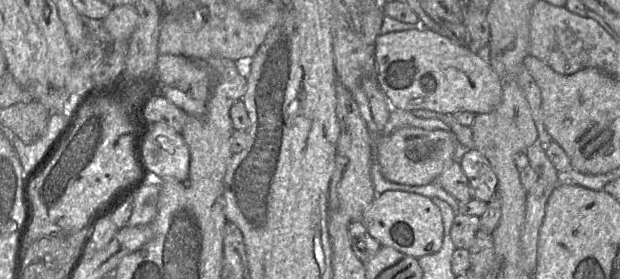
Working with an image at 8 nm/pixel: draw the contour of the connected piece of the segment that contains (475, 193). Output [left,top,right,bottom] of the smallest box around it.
[459,149,497,202]

